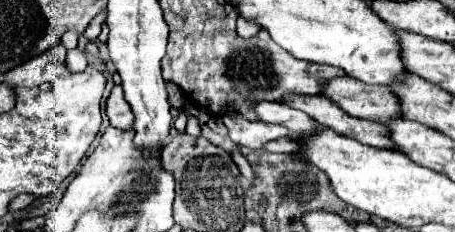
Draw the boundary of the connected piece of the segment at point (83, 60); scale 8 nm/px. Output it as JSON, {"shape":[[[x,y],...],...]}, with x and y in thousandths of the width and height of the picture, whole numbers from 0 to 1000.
{"shape":[[[160,207],[147,224],[147,284],[160,302],[160,310],[178,310],[191,293],[191,241],[187,224],[178,224],[174,207]]]}

